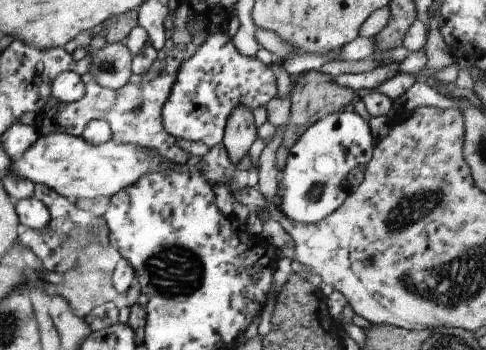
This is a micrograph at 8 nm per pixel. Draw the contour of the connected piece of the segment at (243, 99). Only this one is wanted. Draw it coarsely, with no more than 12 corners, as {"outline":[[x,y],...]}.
{"outline":[[225,31],[183,60],[161,110],[211,148],[237,106],[276,97],[270,65]]}

